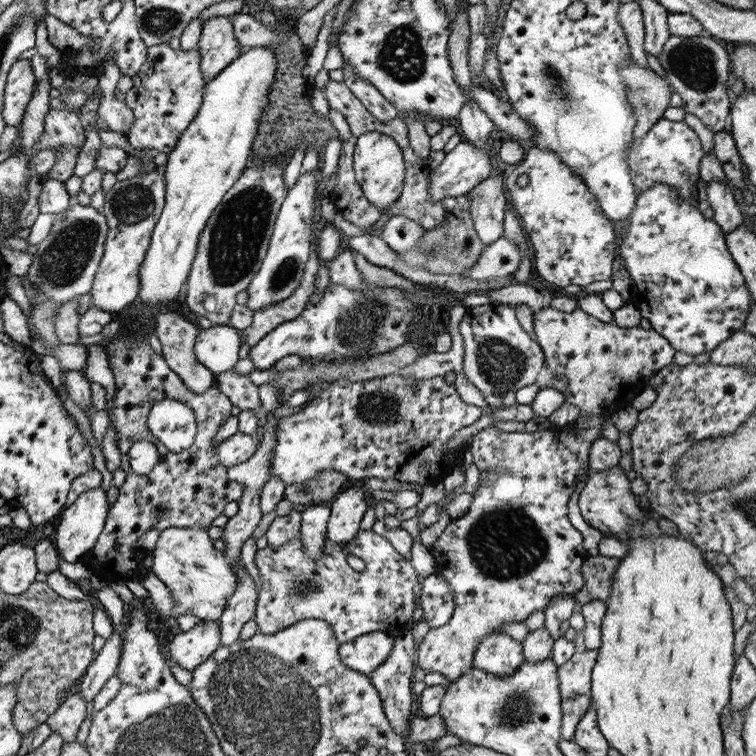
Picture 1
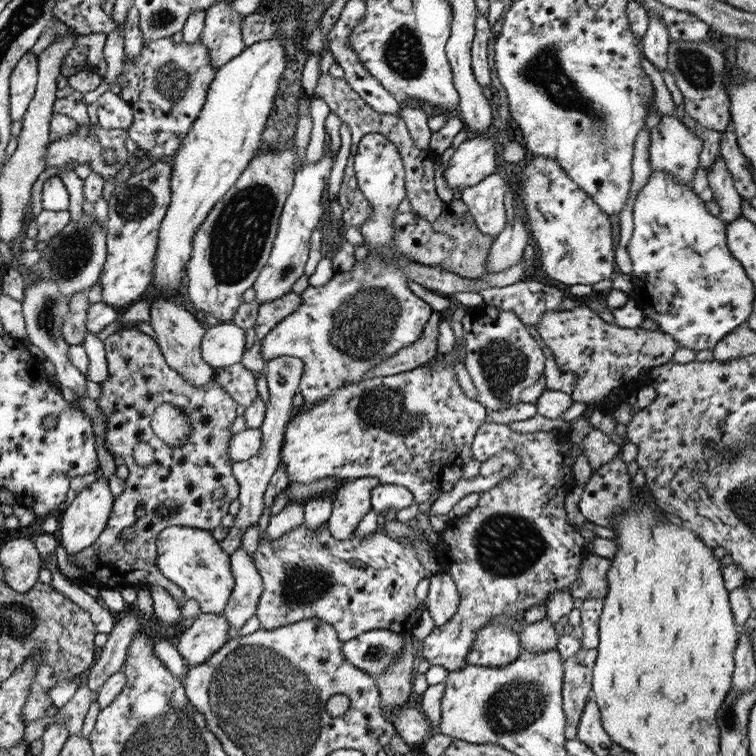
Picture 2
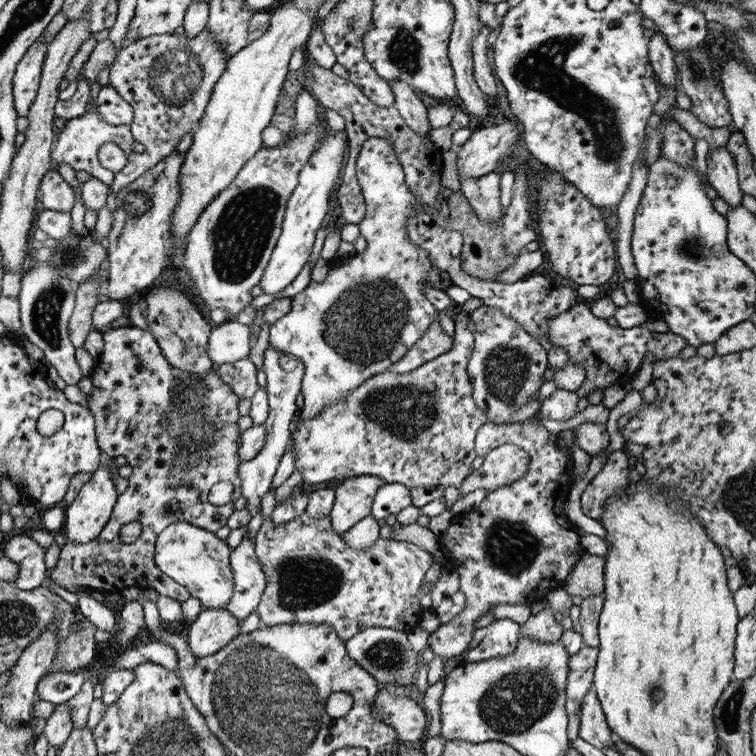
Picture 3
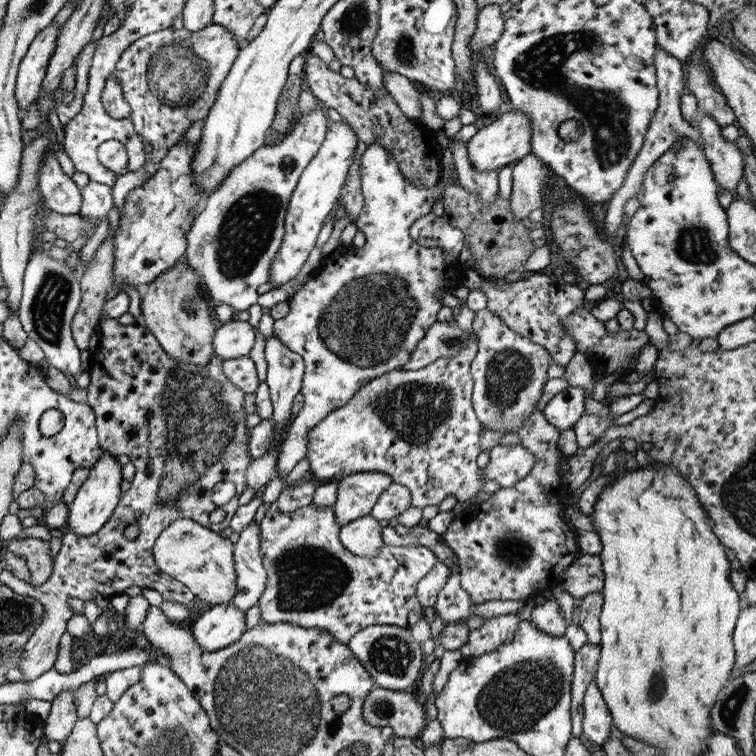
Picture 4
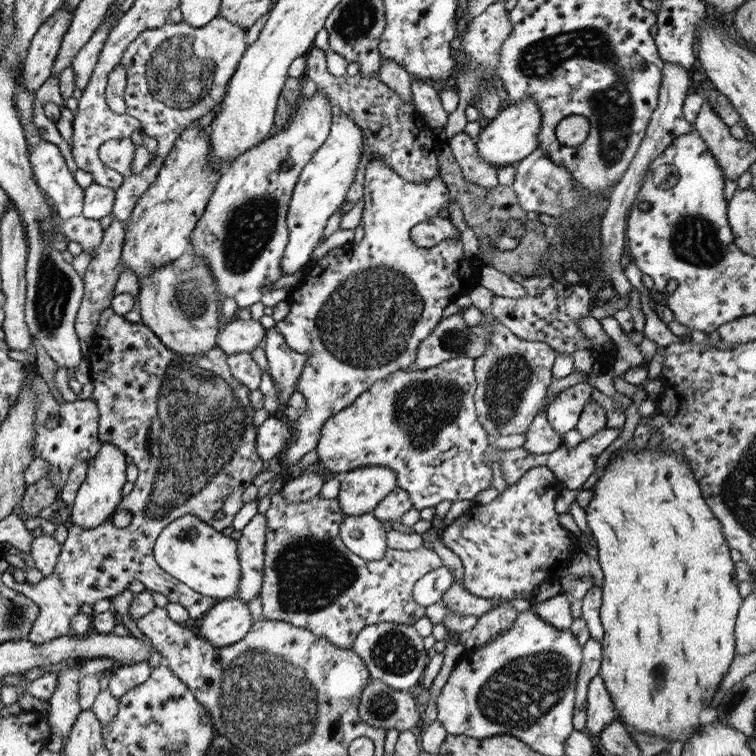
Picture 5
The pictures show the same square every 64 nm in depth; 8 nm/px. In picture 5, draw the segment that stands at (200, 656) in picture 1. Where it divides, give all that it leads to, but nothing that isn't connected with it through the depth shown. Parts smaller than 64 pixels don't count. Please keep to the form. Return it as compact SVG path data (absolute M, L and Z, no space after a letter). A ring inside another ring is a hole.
M235 597L223 599L201 616L196 636L220 647L237 642L252 623L247 603Z

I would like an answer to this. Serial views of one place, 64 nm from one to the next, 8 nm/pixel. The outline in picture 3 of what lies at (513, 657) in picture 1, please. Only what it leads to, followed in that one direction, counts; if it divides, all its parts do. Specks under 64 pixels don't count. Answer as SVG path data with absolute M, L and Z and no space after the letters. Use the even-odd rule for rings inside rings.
M495 619L473 631L468 647L459 658L477 662L491 657L504 657L513 652L519 635L520 624L511 619Z

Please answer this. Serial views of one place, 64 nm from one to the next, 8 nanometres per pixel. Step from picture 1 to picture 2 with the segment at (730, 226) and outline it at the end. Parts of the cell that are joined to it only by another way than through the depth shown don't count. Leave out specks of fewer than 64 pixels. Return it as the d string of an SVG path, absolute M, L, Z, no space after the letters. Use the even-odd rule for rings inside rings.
M721 155L715 157L706 178L713 194L712 200L715 200L720 208L717 217L727 226L741 215L739 204L741 204L742 198L736 193L735 187L732 185L730 172L727 170L725 159Z

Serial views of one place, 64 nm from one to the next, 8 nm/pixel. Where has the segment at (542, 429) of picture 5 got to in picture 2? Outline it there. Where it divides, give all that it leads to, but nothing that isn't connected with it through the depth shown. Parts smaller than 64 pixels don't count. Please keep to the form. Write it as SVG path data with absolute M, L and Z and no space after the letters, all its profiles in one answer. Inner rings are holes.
M484 422L478 426L472 437L470 450L472 460L479 463L485 462L501 450L511 450L517 456L519 466L493 488L479 492L477 505L466 515L449 521L439 532L434 550L440 556L445 556L449 564L447 572L455 583L460 601L456 613L422 639L419 659L425 658L430 665L443 666L447 672L458 671L467 666L466 654L470 651L473 639L477 631L491 618L499 614L520 615L529 607L545 602L548 595L568 591L577 578L581 559L587 555L583 538L575 526L567 521L563 511L563 497L571 492L574 485L571 466L578 456L583 455L581 444L573 445L569 439L559 444L556 436L546 431L521 433L504 424Z

